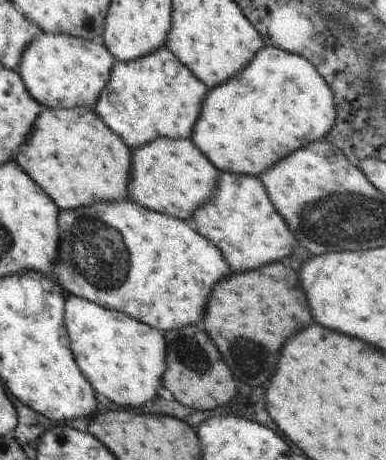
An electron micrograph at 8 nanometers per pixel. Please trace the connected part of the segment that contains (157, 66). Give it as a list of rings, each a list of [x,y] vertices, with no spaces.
[[[160,47],[134,61],[116,60],[110,79],[92,109],[133,151],[157,137],[190,138],[208,92],[209,89],[168,48]]]

